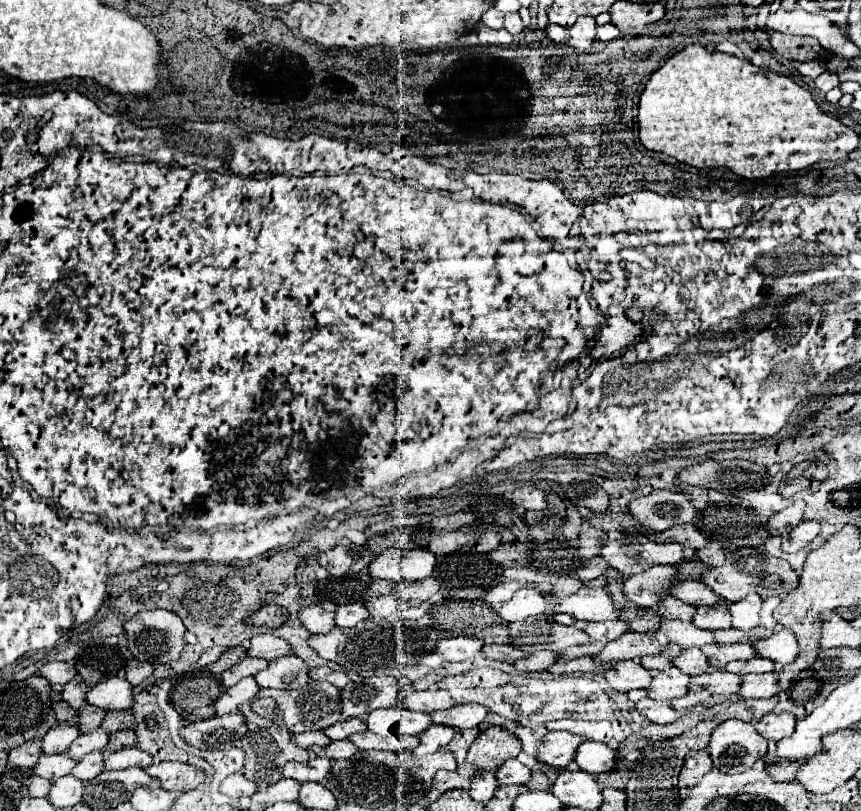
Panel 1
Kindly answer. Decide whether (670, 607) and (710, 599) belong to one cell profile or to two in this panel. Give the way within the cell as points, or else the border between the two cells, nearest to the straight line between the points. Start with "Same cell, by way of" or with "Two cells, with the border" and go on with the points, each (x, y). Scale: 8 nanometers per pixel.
Two cells, with the border (670, 595), (673, 595), (675, 598), (679, 598), (680, 601), (686, 602), (688, 605), (695, 605), (696, 607)

